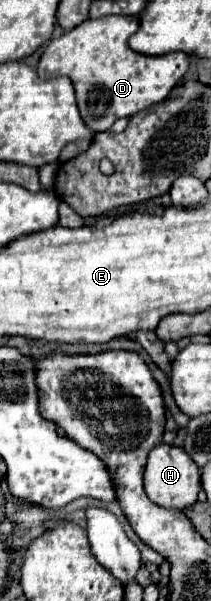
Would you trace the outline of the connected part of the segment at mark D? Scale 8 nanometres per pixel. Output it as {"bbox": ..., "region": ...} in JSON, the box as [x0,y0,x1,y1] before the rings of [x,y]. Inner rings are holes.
{"bbox":[37,16,189,132],"region":[[[105,16],[85,20],[81,26],[65,32],[49,42],[37,64],[41,80],[57,76],[71,78],[77,92],[77,106],[85,126],[91,132],[105,132],[117,118],[133,116],[157,102],[161,102],[189,68],[189,56],[165,54],[145,56],[127,46],[131,34],[137,32],[139,20],[135,16]]]}

